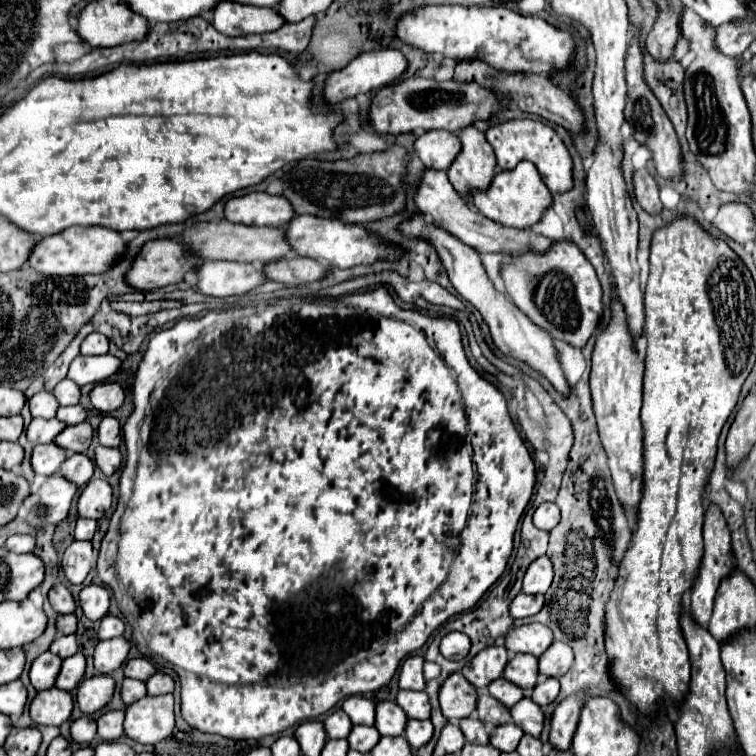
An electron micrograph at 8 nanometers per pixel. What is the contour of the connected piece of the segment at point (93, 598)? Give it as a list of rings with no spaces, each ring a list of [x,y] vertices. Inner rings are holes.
[[[87,585],[79,593],[79,605],[83,609],[83,615],[91,621],[97,621],[103,615],[107,615],[109,601],[111,601],[111,595],[101,585]]]

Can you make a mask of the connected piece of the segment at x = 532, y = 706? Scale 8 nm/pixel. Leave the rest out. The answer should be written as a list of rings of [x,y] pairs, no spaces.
[[[523,697],[515,707],[511,707],[511,717],[517,727],[521,727],[525,733],[539,737],[543,729],[543,711],[537,703],[533,703],[529,697]]]

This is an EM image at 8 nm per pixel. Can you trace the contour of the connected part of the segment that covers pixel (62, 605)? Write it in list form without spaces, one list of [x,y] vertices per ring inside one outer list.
[[[57,583],[51,587],[49,591],[49,603],[51,607],[65,615],[65,613],[73,613],[75,611],[75,601],[73,601],[73,595],[69,593],[69,589],[63,585],[63,583]]]

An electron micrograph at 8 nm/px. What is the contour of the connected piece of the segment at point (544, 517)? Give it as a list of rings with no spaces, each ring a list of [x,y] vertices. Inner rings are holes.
[[[551,501],[541,503],[533,513],[533,523],[535,523],[537,529],[551,531],[559,523],[559,507]]]

